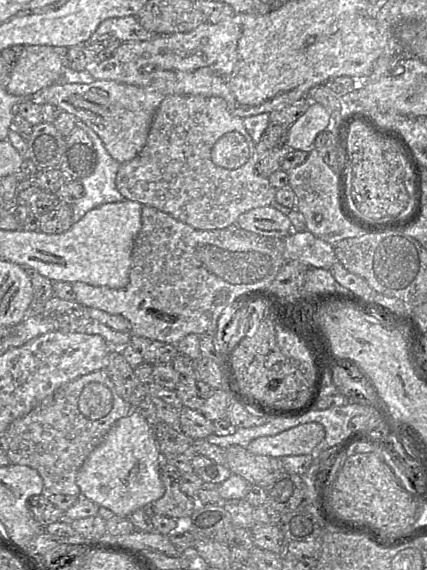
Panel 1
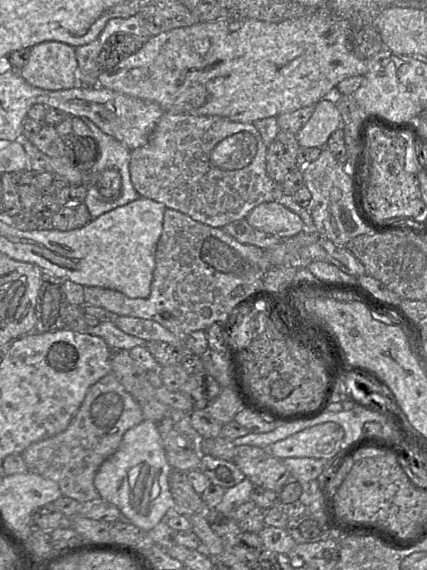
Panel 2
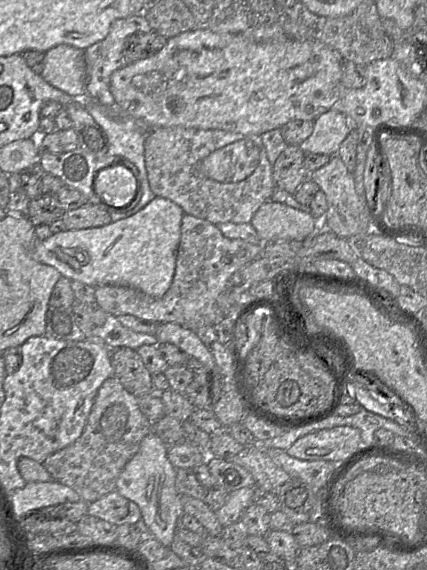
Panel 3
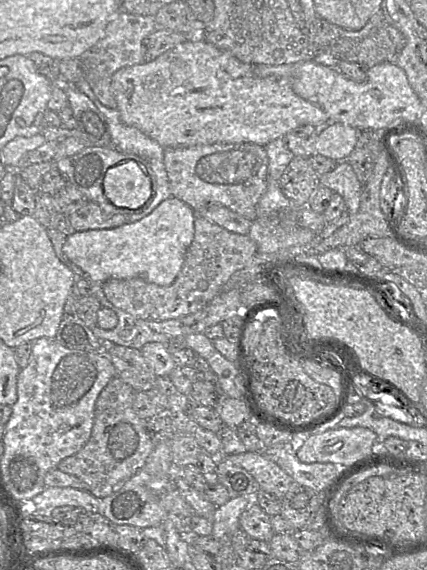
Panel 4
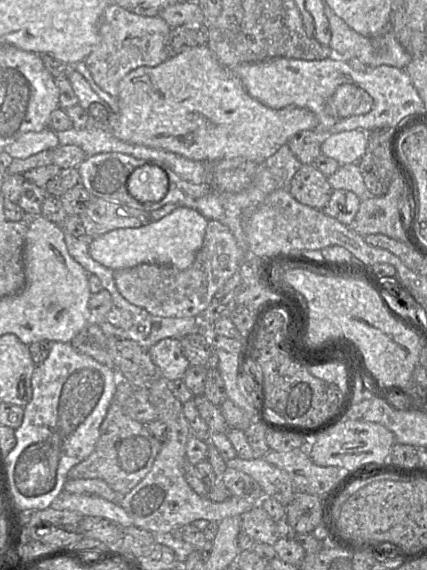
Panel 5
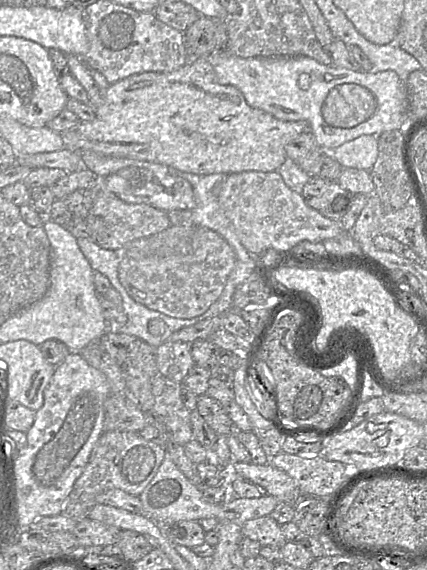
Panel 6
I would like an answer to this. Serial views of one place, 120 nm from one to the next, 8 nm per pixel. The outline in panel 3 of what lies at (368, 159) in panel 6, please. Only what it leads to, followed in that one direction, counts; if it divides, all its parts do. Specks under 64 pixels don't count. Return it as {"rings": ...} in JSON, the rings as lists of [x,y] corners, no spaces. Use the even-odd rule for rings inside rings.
{"rings":[[[331,108],[314,120],[311,135],[300,147],[304,153],[337,155],[340,144],[351,130],[351,120],[342,112]]]}

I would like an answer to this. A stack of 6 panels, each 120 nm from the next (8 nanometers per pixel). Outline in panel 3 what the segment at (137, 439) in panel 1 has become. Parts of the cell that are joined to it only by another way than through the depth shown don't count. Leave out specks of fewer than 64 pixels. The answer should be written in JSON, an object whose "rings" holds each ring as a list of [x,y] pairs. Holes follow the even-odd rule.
{"rings":[[[149,433],[120,473],[115,490],[139,507],[151,536],[163,546],[170,547],[184,512],[181,495],[176,488],[176,468],[168,460],[167,451],[168,446],[155,433]]]}

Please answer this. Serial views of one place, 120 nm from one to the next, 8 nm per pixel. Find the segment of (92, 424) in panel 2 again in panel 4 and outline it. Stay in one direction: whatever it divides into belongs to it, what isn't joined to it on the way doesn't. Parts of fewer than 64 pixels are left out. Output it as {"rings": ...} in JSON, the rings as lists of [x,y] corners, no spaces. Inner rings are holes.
{"rings":[[[117,376],[112,378],[96,400],[95,418],[89,440],[81,450],[61,460],[57,466],[61,472],[80,479],[86,484],[86,490],[99,499],[118,491],[133,475],[141,470],[155,447],[147,428],[147,420],[142,419],[134,411],[133,400],[133,388]]]}

